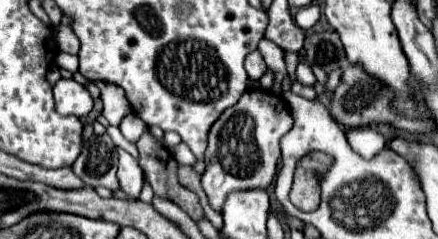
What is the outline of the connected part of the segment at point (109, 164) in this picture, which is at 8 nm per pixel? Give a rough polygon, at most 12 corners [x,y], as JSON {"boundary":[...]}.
{"boundary":[[108,134],[86,140],[72,170],[88,186],[118,190],[118,150]]}

